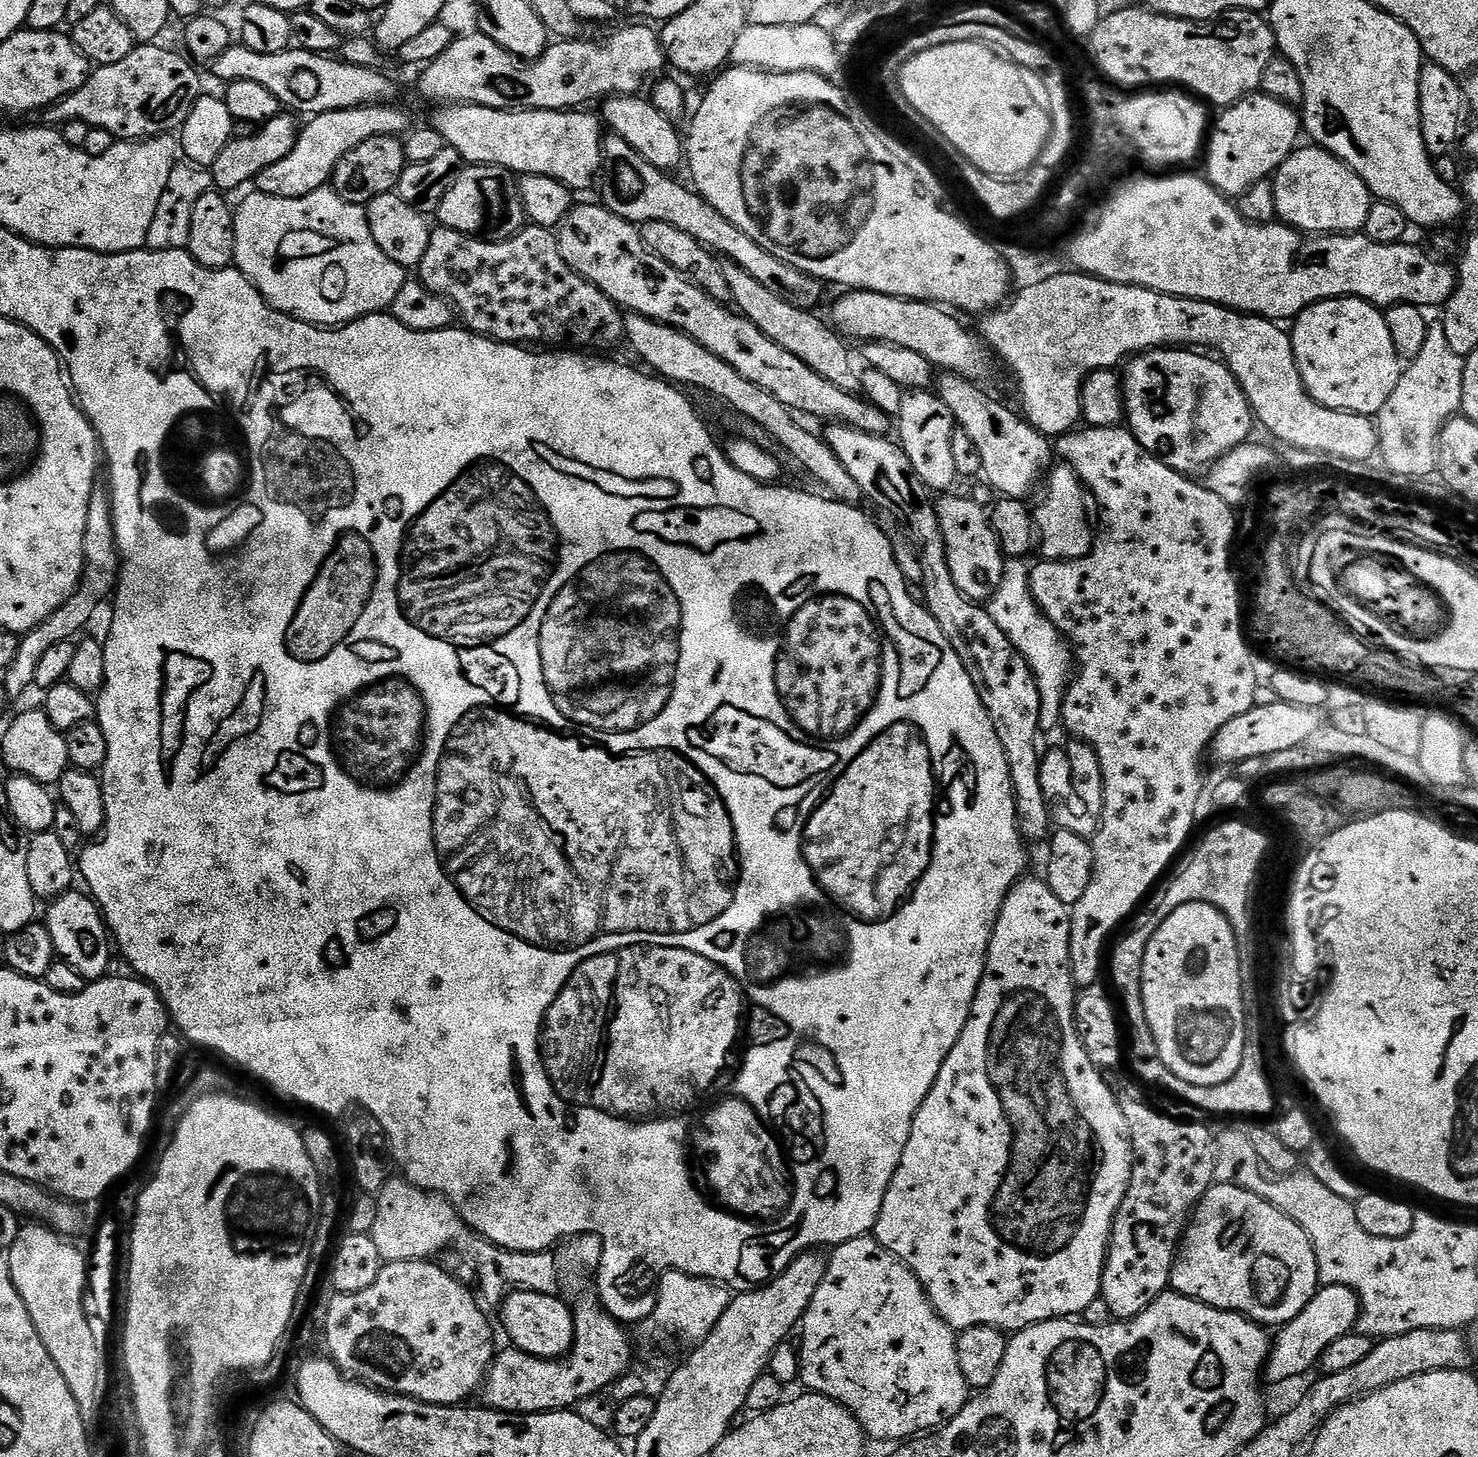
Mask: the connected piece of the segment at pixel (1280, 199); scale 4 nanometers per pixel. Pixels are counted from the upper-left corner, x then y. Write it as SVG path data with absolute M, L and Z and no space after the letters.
M1319 146L1297 147L1271 181L1277 217L1305 234L1356 234L1363 229L1374 197L1351 166Z

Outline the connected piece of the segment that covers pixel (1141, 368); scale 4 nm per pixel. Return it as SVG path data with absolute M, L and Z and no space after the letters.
M1180 346L1154 348L1127 361L1122 372L1122 383L1127 427L1151 456L1156 456L1175 472L1196 474L1192 472L1199 468L1207 469L1230 454L1230 450L1234 450L1239 444L1249 443L1251 436L1248 435L1252 432L1252 424L1254 428L1252 407L1236 376L1223 359L1213 358L1200 350L1185 350Z

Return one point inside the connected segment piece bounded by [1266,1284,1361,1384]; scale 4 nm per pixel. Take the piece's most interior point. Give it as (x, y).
(1333, 1313)

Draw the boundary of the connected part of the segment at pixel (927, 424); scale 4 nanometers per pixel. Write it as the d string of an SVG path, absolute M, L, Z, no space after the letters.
M909 391L902 402L902 410L898 417L898 443L903 448L906 458L918 470L918 478L936 494L948 494L958 481L960 471L954 464L954 434L957 430L954 414L950 414L950 406L942 402L935 391Z

